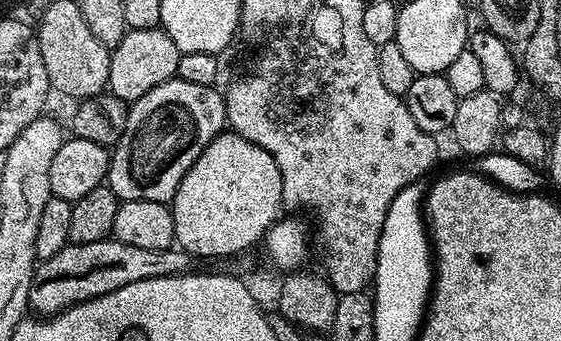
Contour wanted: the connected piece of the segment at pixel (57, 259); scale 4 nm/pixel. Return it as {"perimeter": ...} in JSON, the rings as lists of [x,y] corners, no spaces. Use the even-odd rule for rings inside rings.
{"perimeter":[[[114,238],[94,242],[69,242],[54,256],[43,260],[33,271],[29,308],[39,316],[51,317],[68,310],[73,304],[94,299],[120,289],[135,281],[156,276],[193,274],[200,265],[199,256],[191,255],[181,247],[166,250],[136,248]]]}

